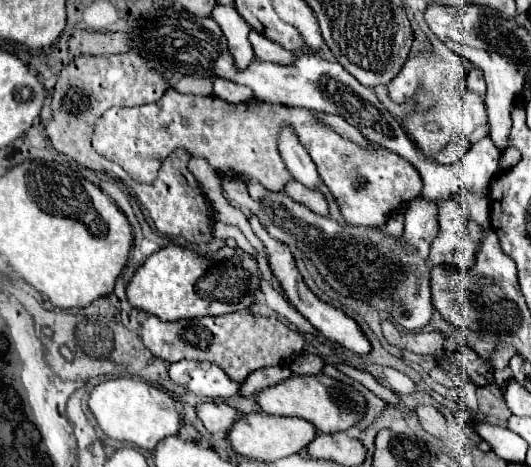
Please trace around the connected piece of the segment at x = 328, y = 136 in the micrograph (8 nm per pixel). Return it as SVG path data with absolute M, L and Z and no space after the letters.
M172 86L164 92L162 100L158 100L154 104L130 108L130 122L122 122L122 108L112 108L110 112L106 112L96 124L92 146L98 154L112 160L120 168L124 168L124 172L128 176L132 176L136 182L142 182L142 184L154 182L160 166L168 158L168 154L172 154L176 148L184 148L192 156L208 160L208 164L218 174L234 176L234 178L240 178L246 182L254 180L254 182L260 182L270 192L282 192L282 188L288 182L288 172L286 172L286 166L284 166L282 156L278 152L278 136L284 126L294 128L300 144L310 154L322 182L328 186L328 190L336 198L340 212L346 220L346 224L350 224L350 226L380 228L386 224L386 220L396 210L402 210L402 206L406 206L412 198L420 196L420 192L422 192L422 178L420 178L418 170L406 158L402 158L386 148L380 148L380 146L368 150L360 144L354 144L352 140L346 140L340 134L336 134L332 128L318 124L316 118L312 116L312 112L306 112L302 108L286 108L280 104L266 104L266 102L258 102L258 100L228 104L228 102L222 102L214 96L206 96L206 98L186 96L186 94L176 92Z

